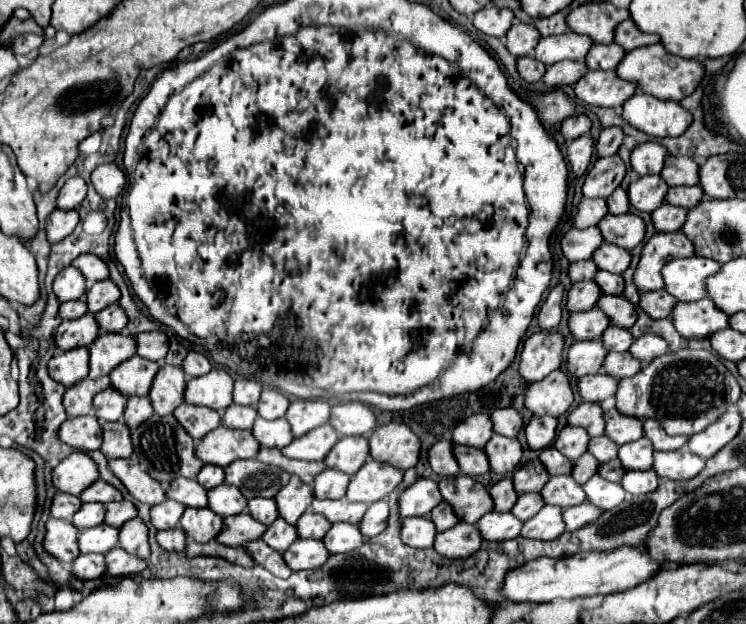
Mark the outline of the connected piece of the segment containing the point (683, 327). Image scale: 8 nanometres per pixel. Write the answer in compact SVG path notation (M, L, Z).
M708 298L696 302L676 302L672 322L686 340L710 338L714 332L728 328L728 316L720 312Z

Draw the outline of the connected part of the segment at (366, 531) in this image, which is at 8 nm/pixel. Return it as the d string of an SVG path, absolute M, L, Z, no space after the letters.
M378 500L376 504L370 504L370 508L366 510L358 528L364 538L372 538L372 536L380 534L386 528L386 524L388 524L388 504L386 504L386 500Z

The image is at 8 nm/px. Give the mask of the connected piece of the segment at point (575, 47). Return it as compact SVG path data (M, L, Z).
M566 32L560 36L540 38L538 46L534 48L534 58L546 66L560 60L584 60L584 58L562 58L562 56L586 56L590 46L592 40L588 40L588 36Z

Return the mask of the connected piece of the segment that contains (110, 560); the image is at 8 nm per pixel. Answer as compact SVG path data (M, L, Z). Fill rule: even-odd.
M114 548L112 552L104 554L104 558L106 558L106 574L114 578L128 576L146 568L144 560L140 560L138 556L128 556L128 552L124 552L122 548Z

